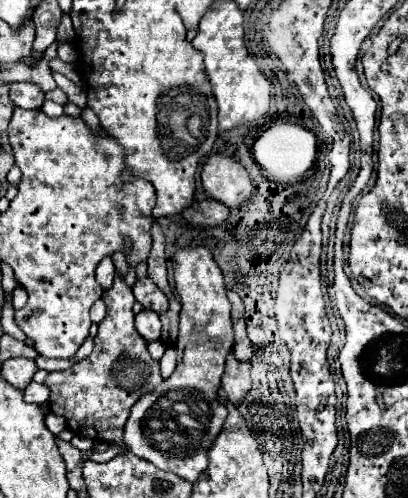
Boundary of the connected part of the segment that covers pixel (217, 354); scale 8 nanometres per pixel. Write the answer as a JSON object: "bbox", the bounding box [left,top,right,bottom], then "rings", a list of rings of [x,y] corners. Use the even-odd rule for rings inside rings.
{"bbox":[124,248,234,482],"rings":[[[184,248],[176,252],[174,258],[174,280],[176,292],[180,296],[180,336],[176,342],[178,364],[170,378],[166,378],[160,386],[156,386],[150,394],[144,394],[130,412],[130,418],[124,426],[124,444],[132,454],[152,462],[160,470],[168,470],[178,474],[184,480],[196,482],[198,476],[208,466],[208,448],[216,442],[218,432],[226,420],[226,408],[218,402],[220,380],[224,374],[226,356],[232,352],[234,332],[230,322],[230,302],[226,298],[224,278],[218,264],[212,260],[212,254],[206,248]]]}

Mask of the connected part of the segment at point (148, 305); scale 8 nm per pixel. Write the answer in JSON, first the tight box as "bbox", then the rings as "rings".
{"bbox":[132,278,168,312],"rings":[[[142,278],[142,280],[136,280],[134,288],[132,288],[136,300],[146,308],[146,310],[152,310],[152,312],[164,312],[168,308],[168,300],[164,296],[164,292],[150,280],[150,278]]]}

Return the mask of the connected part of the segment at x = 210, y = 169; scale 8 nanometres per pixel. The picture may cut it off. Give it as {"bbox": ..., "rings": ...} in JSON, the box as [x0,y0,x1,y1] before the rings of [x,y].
{"bbox":[200,154,254,208],"rings":[[[220,154],[208,156],[200,178],[206,196],[228,208],[244,204],[254,190],[248,172],[232,158]]]}

